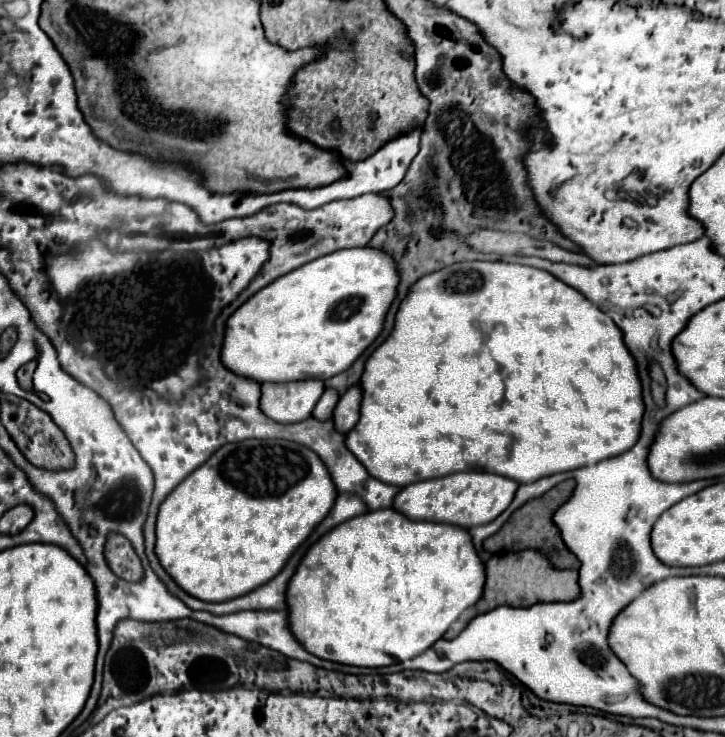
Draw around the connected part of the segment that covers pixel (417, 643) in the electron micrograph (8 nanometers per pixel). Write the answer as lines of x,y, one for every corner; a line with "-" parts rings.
384,508
384,510
374,510
374,512
366,512
360,514
356,518
350,518
342,524
338,524
336,528
332,528
330,532
326,532
318,542
314,542
306,554
302,556
296,572
292,574
292,578
288,580
288,588
286,588
286,604
288,604
288,628
294,634
294,638
304,646
306,652
322,658
322,660
330,660
330,662
338,662
338,664
346,664
346,666
360,666
360,668
378,668
378,666
390,666
394,662
404,662
410,660
422,652
426,652
436,640
442,638
442,634
450,628
450,624
472,604
478,602
478,598
482,596
482,588
484,588
484,566
480,564
480,558
476,556
472,538
468,536
468,530
464,528
456,528
450,524
432,524
432,522
414,522
408,520
406,516
400,516
400,512
392,510
392,508

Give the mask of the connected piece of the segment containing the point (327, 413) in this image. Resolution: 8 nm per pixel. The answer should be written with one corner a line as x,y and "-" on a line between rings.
332,388
324,390
324,394
320,396
320,400
318,400
312,416
314,416
316,420
330,420
330,418
332,418
332,412
334,412
334,408
336,408
336,404
338,404
338,398
340,398
340,396
338,396
336,390
332,390

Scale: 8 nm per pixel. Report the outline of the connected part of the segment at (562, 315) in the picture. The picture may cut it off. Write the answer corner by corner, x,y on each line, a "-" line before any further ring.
456,262
416,280
398,306
390,336
366,360
364,372
360,376
360,388
360,422
352,432
346,434
348,450
366,466
370,476
398,488
470,468
482,468
484,472
494,472
516,480
518,484
526,484
550,474
598,464
600,460
624,454
628,448
632,448
632,444
636,444
636,436
640,436
640,420
644,414
636,362
626,350
622,332
616,328
616,324
612,324
612,318
604,316
604,312
600,312
590,300
586,300
574,288
568,288
568,284
562,280
556,280
550,272
510,262

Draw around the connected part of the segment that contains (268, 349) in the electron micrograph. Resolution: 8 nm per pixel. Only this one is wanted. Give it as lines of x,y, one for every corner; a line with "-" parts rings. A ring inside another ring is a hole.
352,248
352,250
338,250
334,254
326,254
322,258
316,258
314,262
308,262
302,268
296,268
280,278
276,278
272,284
266,288
258,290
252,298
248,298
226,322
226,332
224,332
224,346
222,346
222,364
234,372
236,376
244,376
248,380
254,380
258,384
264,382
294,382
294,380
328,380
352,366
352,362
376,340
376,336
382,330
384,316
390,308
390,302
396,296
396,272
392,272
392,260
388,256
380,256
380,252
372,252
372,248

